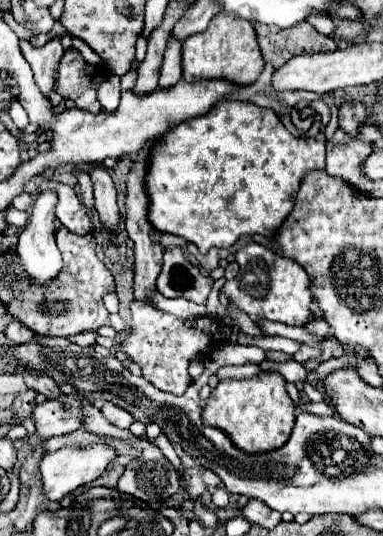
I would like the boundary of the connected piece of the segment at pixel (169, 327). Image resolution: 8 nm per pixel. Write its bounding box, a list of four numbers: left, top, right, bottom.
[120,300,220,394]

